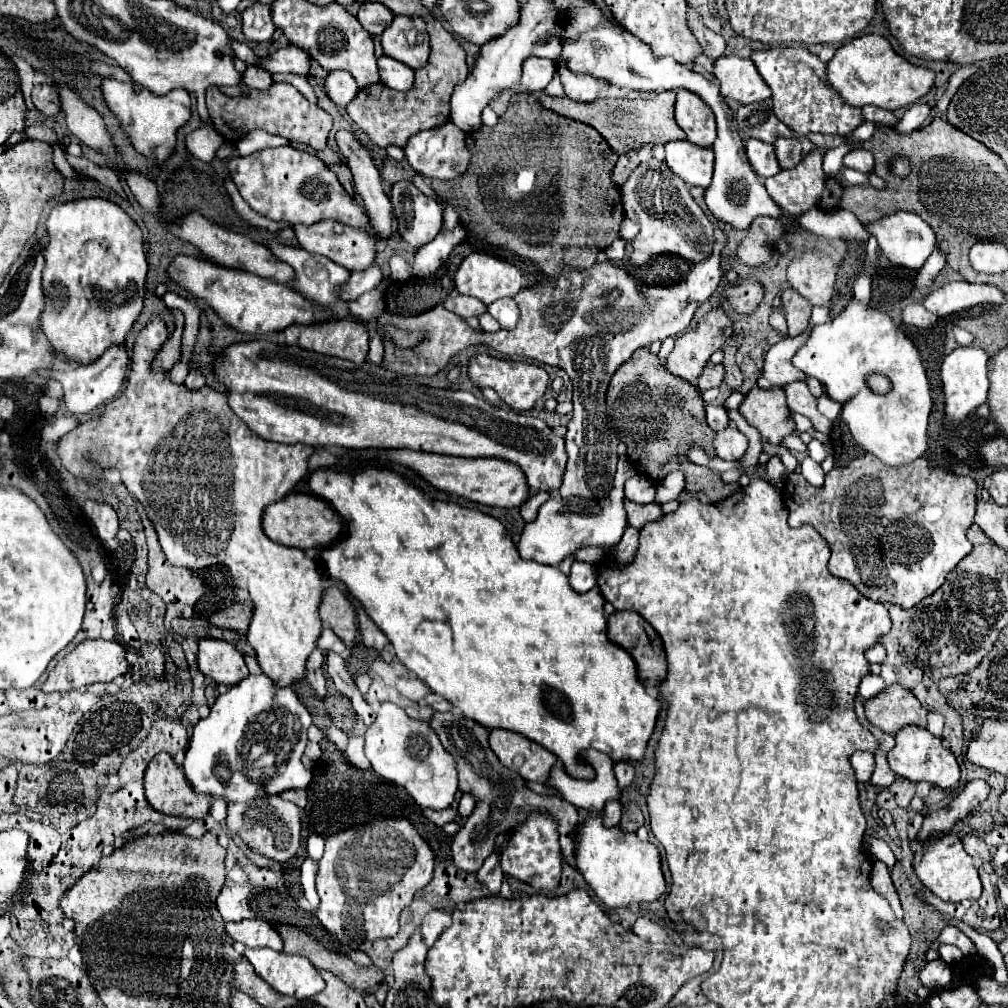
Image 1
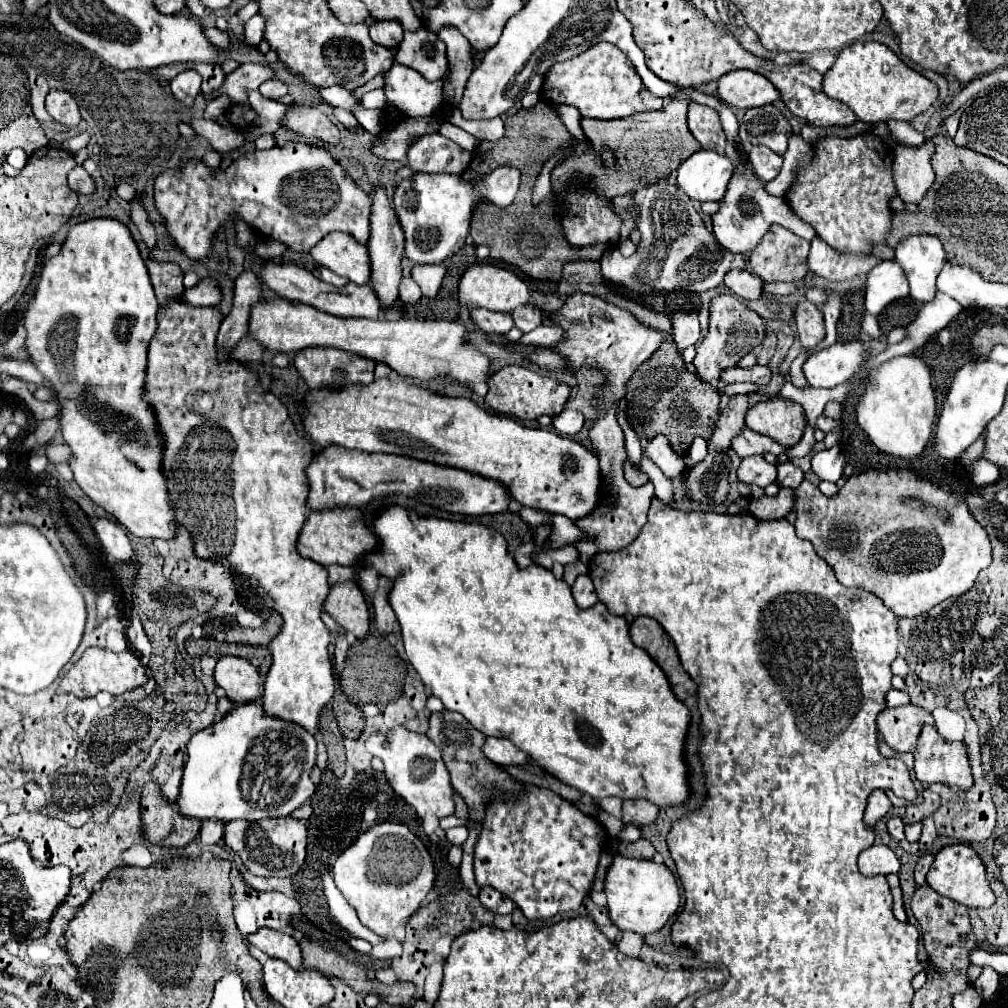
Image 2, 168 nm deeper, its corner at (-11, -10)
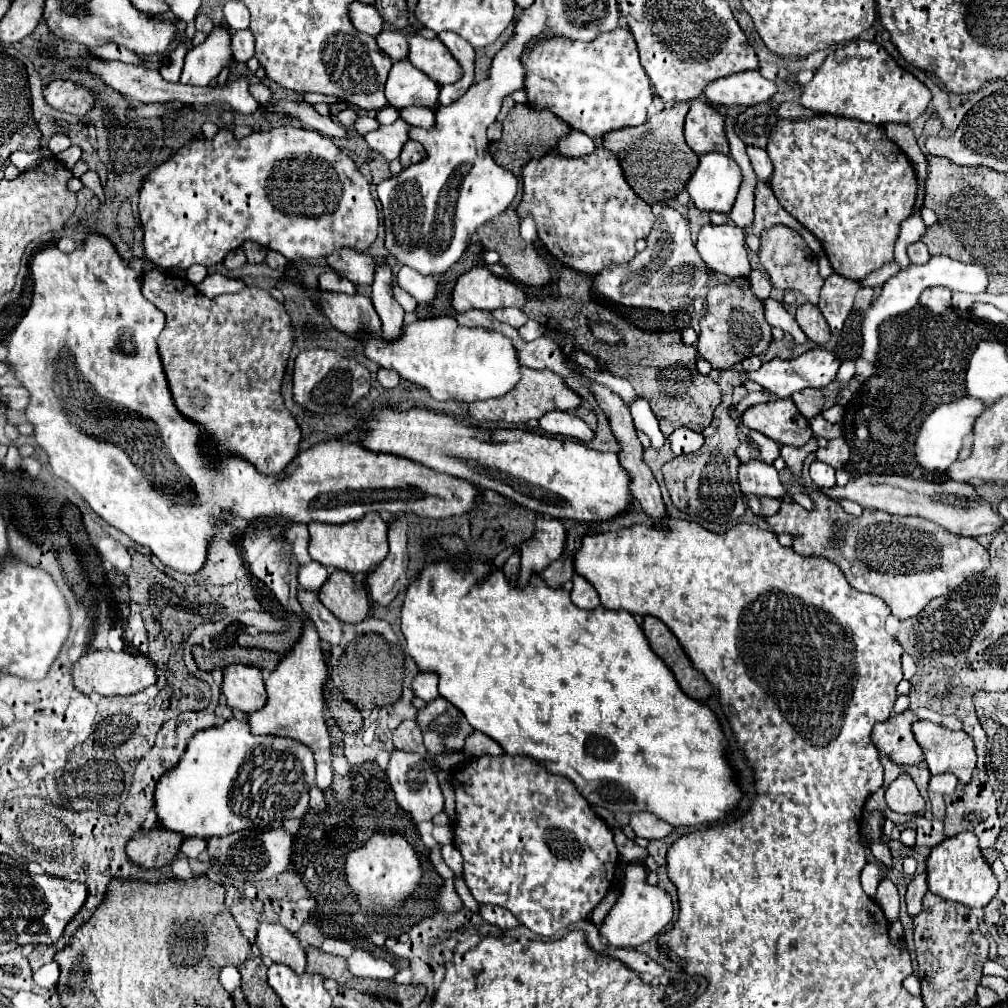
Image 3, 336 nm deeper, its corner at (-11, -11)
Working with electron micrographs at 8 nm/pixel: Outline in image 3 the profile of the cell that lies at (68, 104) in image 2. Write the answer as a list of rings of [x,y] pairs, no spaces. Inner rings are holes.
[[[55,79],[45,87],[45,101],[55,109],[69,115],[83,117],[93,107],[93,93],[77,87],[73,81]]]

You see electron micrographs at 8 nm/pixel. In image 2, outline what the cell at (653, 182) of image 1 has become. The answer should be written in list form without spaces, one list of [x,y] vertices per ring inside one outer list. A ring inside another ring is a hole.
[[[667,180],[645,188],[639,208],[641,216],[637,226],[641,242],[637,252],[627,260],[621,254],[605,252],[599,260],[601,274],[607,282],[619,284],[637,294],[677,290],[705,292],[719,286],[729,268],[747,268],[745,256],[729,256],[729,252],[723,252],[723,248],[713,240],[713,234],[705,228],[693,200],[689,200],[681,188],[669,184]]]

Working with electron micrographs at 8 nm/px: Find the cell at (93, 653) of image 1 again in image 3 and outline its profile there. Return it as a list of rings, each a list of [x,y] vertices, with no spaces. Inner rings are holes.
[[[87,651],[71,665],[71,675],[75,687],[85,693],[97,695],[133,695],[157,681],[157,667],[149,657],[131,655],[131,653],[115,653],[115,651]]]

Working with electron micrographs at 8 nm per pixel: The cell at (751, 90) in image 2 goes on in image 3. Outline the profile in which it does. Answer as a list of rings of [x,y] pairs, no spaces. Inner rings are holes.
[[[741,71],[713,81],[705,89],[705,97],[715,105],[757,105],[769,101],[777,93],[777,85],[759,71]]]

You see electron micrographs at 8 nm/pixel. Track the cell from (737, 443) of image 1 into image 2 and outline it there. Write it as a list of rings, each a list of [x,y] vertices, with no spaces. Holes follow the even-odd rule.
[[[749,456],[741,460],[741,466],[737,468],[737,478],[743,484],[755,484],[759,488],[765,488],[777,480],[777,468],[765,462],[763,456]]]

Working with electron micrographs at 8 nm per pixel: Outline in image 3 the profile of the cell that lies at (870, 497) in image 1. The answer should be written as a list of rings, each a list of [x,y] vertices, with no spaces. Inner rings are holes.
[[[805,491],[813,499],[813,509],[807,511],[799,503],[783,503],[779,513],[773,519],[765,519],[767,525],[773,527],[775,533],[791,533],[795,537],[793,549],[801,553],[803,557],[809,555],[821,555],[835,565],[841,567],[843,575],[847,577],[849,585],[855,587],[857,591],[863,593],[873,593],[883,597],[883,601],[889,605],[891,613],[899,619],[915,617],[919,611],[935,597],[949,595],[953,589],[957,589],[965,579],[985,573],[989,569],[989,551],[977,543],[977,539],[971,537],[959,537],[943,527],[921,519],[921,517],[901,517],[901,515],[889,515],[879,509],[863,509],[861,517],[847,515],[839,505],[837,505],[837,519],[819,519],[819,493],[815,491]]]

